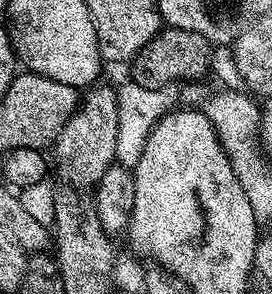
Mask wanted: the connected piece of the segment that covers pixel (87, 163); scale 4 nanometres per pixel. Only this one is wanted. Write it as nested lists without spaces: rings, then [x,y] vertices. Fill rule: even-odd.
[[[108,84],[92,86],[83,93],[82,103],[56,139],[54,151],[60,168],[80,188],[95,189],[96,183],[116,160],[118,142],[117,89]]]

